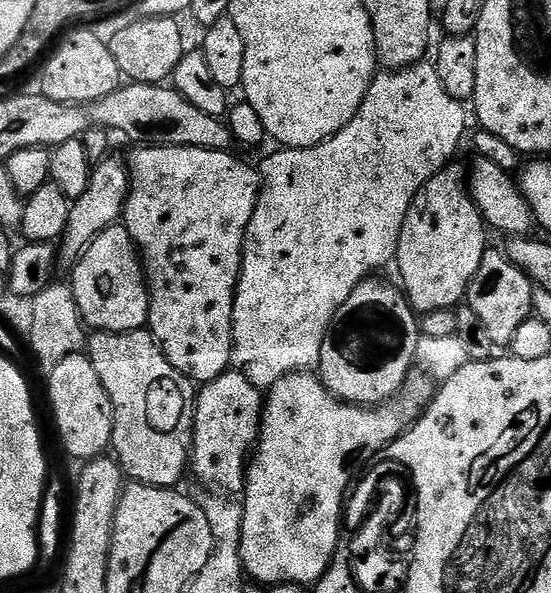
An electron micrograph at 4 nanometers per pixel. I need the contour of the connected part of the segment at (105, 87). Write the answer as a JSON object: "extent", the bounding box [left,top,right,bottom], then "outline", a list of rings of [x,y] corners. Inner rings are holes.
{"extent":[40,31,123,105],"outline":[[[72,31],[52,48],[53,56],[46,61],[45,68],[41,71],[40,94],[51,101],[84,105],[118,91],[123,86],[123,76],[108,42],[104,38],[100,39],[93,31]]]}

